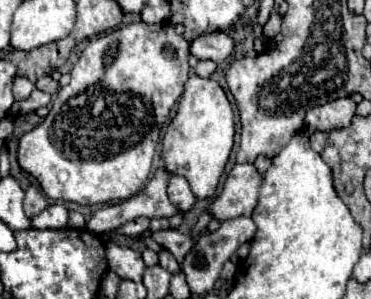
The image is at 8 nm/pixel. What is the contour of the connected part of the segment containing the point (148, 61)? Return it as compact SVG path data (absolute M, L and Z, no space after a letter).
M143 21L123 25L89 41L77 65L71 69L69 85L61 87L49 115L19 139L19 165L31 173L49 199L79 205L121 201L137 195L147 183L159 133L171 107L183 95L189 79L189 43L175 33L169 21L147 25Z

